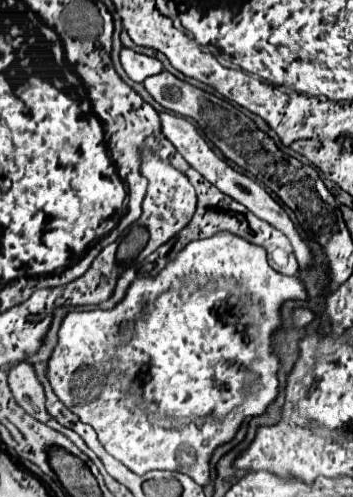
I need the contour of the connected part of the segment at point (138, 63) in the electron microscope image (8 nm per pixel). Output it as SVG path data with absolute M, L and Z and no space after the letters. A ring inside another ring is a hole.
M131 49L121 51L121 65L129 79L133 81L145 81L151 75L157 75L163 71L163 63L157 57L147 57L141 53L135 53Z

